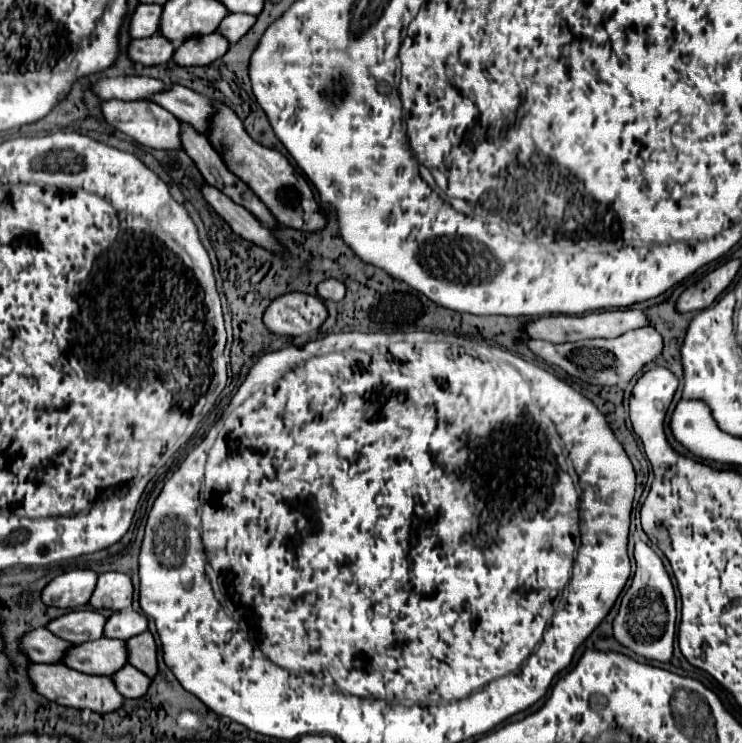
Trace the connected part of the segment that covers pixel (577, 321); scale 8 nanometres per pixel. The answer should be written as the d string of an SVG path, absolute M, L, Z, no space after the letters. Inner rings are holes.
M618 309L618 311L602 311L602 313L588 313L588 315L578 315L578 317L568 317L568 315L554 315L554 317L542 317L532 323L528 323L528 335L532 339L544 339L552 343L566 343L566 341L582 341L582 339L614 339L630 329L638 327L648 327L650 319L646 317L644 311L640 309Z

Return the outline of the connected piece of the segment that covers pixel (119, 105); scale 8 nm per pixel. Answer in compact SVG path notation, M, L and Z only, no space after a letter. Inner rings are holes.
M112 99L112 101L102 103L102 113L110 125L114 125L116 129L120 129L122 133L130 135L132 139L136 139L138 143L142 143L146 147L166 149L166 151L182 149L182 141L180 141L180 125L182 123L180 123L180 119L156 103ZM148 107L150 107L150 113L148 113Z

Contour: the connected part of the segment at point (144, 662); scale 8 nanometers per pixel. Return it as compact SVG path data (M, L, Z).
M144 631L132 639L128 639L128 663L146 673L148 677L154 677L158 673L158 661L156 661L156 641L150 631Z

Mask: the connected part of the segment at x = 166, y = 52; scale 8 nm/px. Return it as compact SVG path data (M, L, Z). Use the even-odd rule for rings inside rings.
M154 35L146 39L134 39L128 47L128 55L132 61L140 65L160 65L168 63L174 55L176 47L164 35Z

